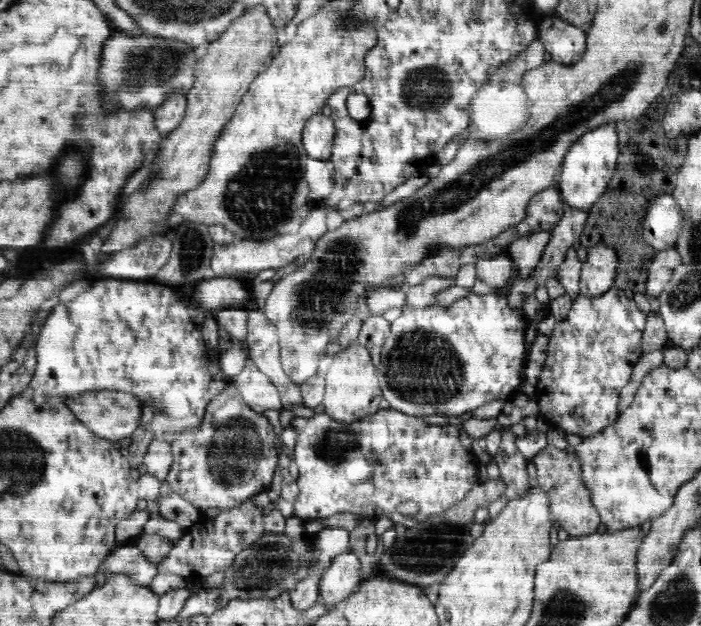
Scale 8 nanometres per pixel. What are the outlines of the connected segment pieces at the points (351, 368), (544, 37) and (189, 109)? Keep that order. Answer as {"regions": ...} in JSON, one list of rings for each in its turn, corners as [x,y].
{"regions":[[[[360,341],[340,350],[323,365],[325,392],[323,404],[330,417],[345,423],[353,423],[380,409],[382,387],[377,377],[377,365],[373,363],[370,351]]],[[[556,16],[542,17],[538,25],[538,41],[560,65],[578,63],[587,49],[587,33]]],[[[264,8],[249,9],[232,21],[220,38],[210,43],[208,52],[195,68],[195,79],[186,96],[185,117],[166,134],[166,144],[158,152],[160,158],[154,158],[148,180],[128,196],[128,218],[124,222],[116,222],[110,236],[104,240],[98,254],[100,262],[112,256],[116,250],[126,250],[136,245],[148,234],[156,236],[164,232],[174,202],[189,190],[197,189],[209,174],[214,150],[212,142],[217,141],[224,130],[223,126],[234,116],[238,104],[249,90],[249,84],[265,70],[264,62],[278,44],[278,30],[272,25]]]]}

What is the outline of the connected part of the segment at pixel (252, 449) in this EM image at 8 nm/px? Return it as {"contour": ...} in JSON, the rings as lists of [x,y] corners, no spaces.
{"contour":[[[235,387],[219,391],[210,399],[203,410],[198,426],[169,435],[173,463],[167,474],[167,481],[173,491],[182,496],[195,508],[205,512],[208,508],[228,511],[242,505],[242,502],[258,493],[267,493],[274,486],[274,474],[278,474],[278,450],[275,446],[274,422],[266,414],[258,413],[244,404]]]}

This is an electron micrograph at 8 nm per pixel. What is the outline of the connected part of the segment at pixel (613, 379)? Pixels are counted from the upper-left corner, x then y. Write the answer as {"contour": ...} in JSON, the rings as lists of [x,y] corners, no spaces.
{"contour":[[[613,285],[601,295],[589,296],[578,293],[572,301],[570,314],[566,319],[557,320],[549,336],[546,360],[536,384],[536,393],[542,411],[552,425],[565,431],[590,437],[600,433],[606,426],[613,425],[619,417],[618,403],[621,388],[629,382],[635,364],[644,352],[641,347],[642,333],[648,314],[640,311],[634,299],[626,297],[624,291]]]}

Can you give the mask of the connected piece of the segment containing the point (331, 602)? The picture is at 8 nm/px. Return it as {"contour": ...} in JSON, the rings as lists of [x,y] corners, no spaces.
{"contour":[[[347,551],[335,556],[321,579],[320,601],[328,610],[339,608],[340,602],[356,591],[362,582],[360,559],[356,555]]]}

